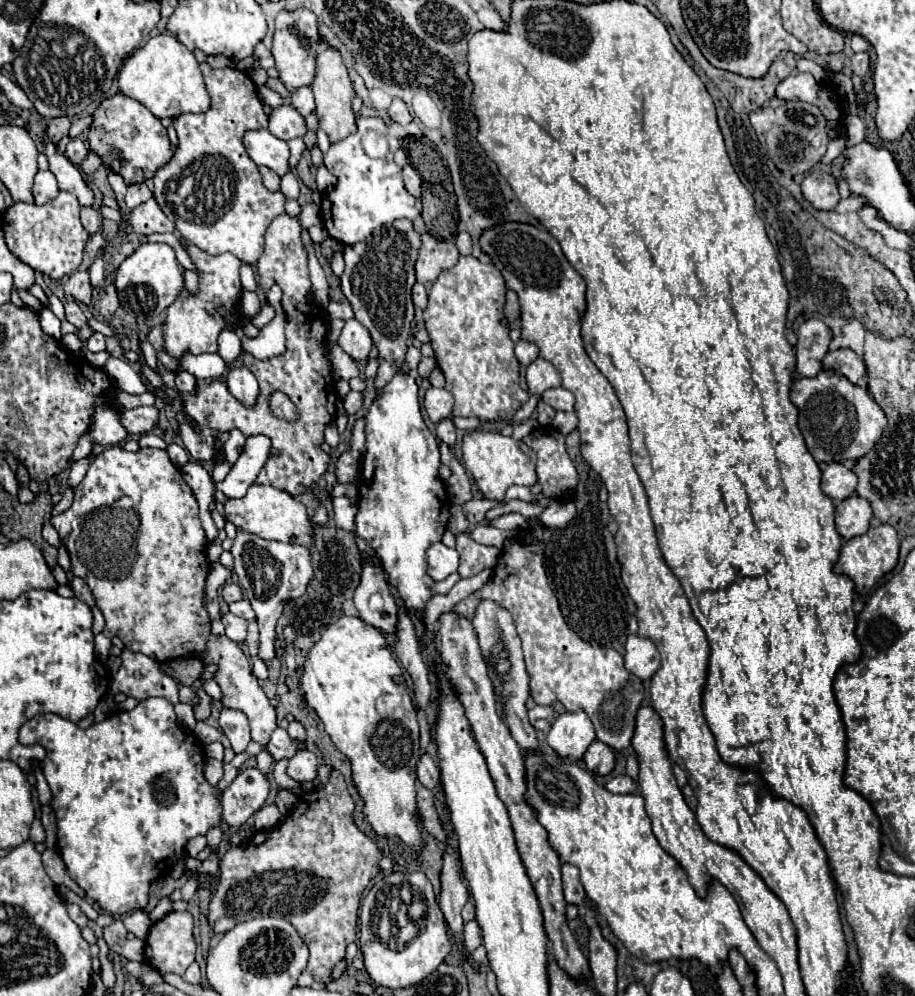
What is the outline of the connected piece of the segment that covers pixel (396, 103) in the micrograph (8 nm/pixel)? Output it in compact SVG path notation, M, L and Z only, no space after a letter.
M393 98L391 106L389 106L389 116L397 124L409 124L413 120L411 114L409 114L409 110L407 110L407 104L401 102L399 98Z

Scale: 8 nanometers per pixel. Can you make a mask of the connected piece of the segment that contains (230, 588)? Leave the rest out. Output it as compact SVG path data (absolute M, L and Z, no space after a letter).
M225 584L221 596L223 596L223 600L225 600L227 604L231 604L231 602L241 600L241 598L243 598L243 592L241 592L241 586L239 586L239 584Z

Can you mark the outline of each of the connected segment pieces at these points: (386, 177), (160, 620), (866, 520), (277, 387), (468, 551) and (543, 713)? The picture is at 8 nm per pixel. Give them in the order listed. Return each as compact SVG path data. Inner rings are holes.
M357 116L357 130L331 144L323 154L323 164L337 178L335 188L325 192L321 202L321 220L333 240L345 246L357 244L381 224L389 224L397 218L413 220L419 216L417 198L407 192L401 166L393 160L393 154L399 148L399 138L389 134L389 126L379 116Z
M113 446L107 448L105 452L101 452L93 464L87 470L87 476L83 478L83 482L75 488L75 498L69 510L53 516L49 520L55 530L61 536L61 542L67 546L69 556L71 556L71 570L73 574L85 578L85 582L89 584L93 596L95 596L95 604L99 606L101 614L105 616L105 628L103 634L113 638L119 636L123 640L123 644L133 650L133 652L141 652L157 662L165 662L165 660L173 660L179 656L201 656L203 648L205 648L205 640L211 634L211 618L205 612L203 600L203 588L205 588L205 578L209 574L209 560L207 560L207 552L205 552L205 532L201 528L199 522L199 506L197 500L191 492L191 488L185 484L181 470L171 462L167 450L155 450L155 448L141 448L139 452L127 452L121 446Z
M853 494L853 496L837 502L835 522L837 522L839 534L845 540L865 534L871 526L871 520L873 520L873 510L865 498Z
M287 214L277 216L277 220L273 220L273 224L267 228L265 252L257 262L257 282L259 282L259 286L267 292L273 284L279 284L281 290L283 290L283 308L285 308L285 316L287 316L287 322L285 322L285 338L287 338L285 348L287 350L281 356L273 356L273 358L267 358L267 360L259 360L253 354L243 352L243 364L249 370L253 370L253 374L259 382L259 398L257 398L255 406L249 408L249 406L241 404L237 398L231 396L223 378L215 378L215 380L209 380L209 382L207 380L199 382L197 392L183 392L181 398L179 398L179 412L175 416L175 420L179 424L179 434L181 434L183 446L191 454L191 458L195 458L199 462L205 462L205 464L213 464L213 466L225 462L225 456L219 456L219 452L223 454L223 444L217 440L217 434L231 432L231 430L237 428L237 430L243 432L243 436L257 436L257 434L267 436L271 440L271 448L275 448L277 454L267 458L265 466L261 468L261 472L257 476L257 484L275 486L275 488L279 488L279 490L283 490L283 492L287 492L295 498L299 494L305 494L307 490L311 490L317 484L317 480L325 474L331 458L329 458L329 454L321 452L319 444L325 442L325 438L323 438L325 426L335 420L335 400L333 400L335 380L331 376L331 362L329 362L329 356L327 356L327 316L309 298L311 280L309 280L309 270L307 270L307 252L301 244L299 234L301 234L301 226L299 226L297 218L291 218ZM273 392L283 392L291 398L291 402L297 406L297 420L289 422L289 420L277 418L271 412L269 400L271 400Z
M459 534L457 536L457 552L461 556L461 564L459 564L459 574L461 578L469 578L479 574L483 568L487 566L495 566L497 556L501 554L499 548L491 548L491 546L481 546L477 542L473 542L467 534Z
M535 706L535 708L529 710L529 722L531 722L531 724L535 724L535 722L541 720L541 718L547 718L547 720L553 722L553 718L555 718L553 708L551 708L551 706Z

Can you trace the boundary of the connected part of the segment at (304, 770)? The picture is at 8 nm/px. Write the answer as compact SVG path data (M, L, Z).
M301 750L297 752L291 760L289 760L289 768L287 774L297 780L297 782L307 782L313 780L317 774L317 756L309 750Z

